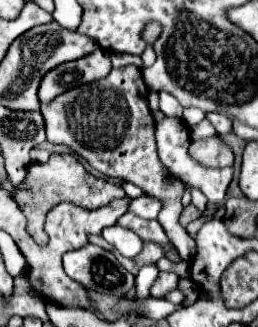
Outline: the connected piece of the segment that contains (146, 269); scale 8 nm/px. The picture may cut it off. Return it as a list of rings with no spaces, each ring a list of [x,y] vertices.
[[[155,264],[143,266],[143,268],[139,270],[139,274],[137,274],[137,282],[135,282],[135,288],[137,288],[135,302],[145,302],[145,300],[151,296],[149,288],[153,286],[153,282],[155,282],[157,274],[159,274],[159,270],[157,270],[157,266],[155,266]]]

